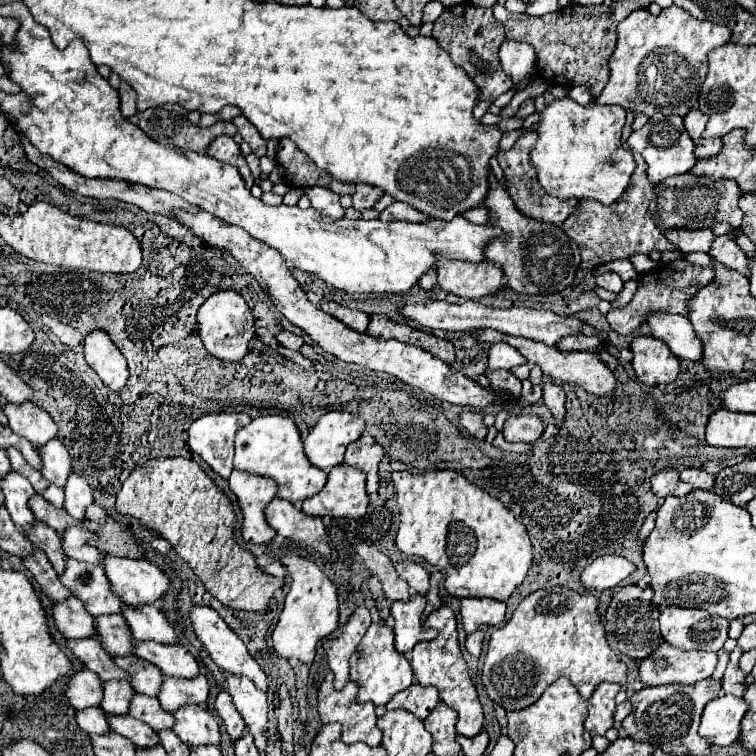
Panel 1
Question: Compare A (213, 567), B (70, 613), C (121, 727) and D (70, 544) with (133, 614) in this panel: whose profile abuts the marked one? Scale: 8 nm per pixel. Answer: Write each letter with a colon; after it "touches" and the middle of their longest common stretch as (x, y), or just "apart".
A: apart
B: apart
C: apart
D: apart

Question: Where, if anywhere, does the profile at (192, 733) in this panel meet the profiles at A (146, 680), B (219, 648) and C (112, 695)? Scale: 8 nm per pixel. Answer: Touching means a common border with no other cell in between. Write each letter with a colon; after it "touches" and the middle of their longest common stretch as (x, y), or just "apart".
A: apart
B: apart
C: apart

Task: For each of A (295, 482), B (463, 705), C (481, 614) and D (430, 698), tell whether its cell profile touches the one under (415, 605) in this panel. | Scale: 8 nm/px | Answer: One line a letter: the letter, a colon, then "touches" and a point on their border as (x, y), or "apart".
A: apart
B: touches (416, 643)
C: apart
D: apart

